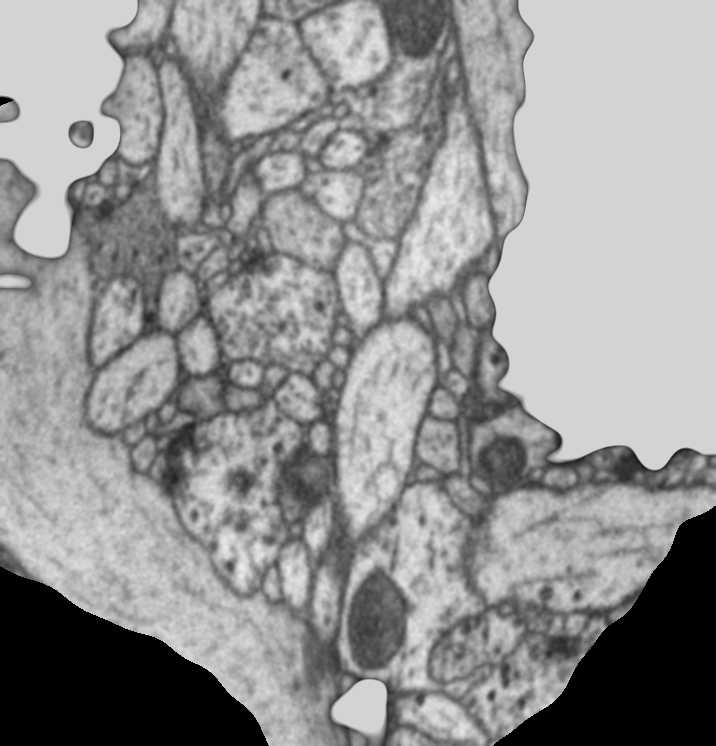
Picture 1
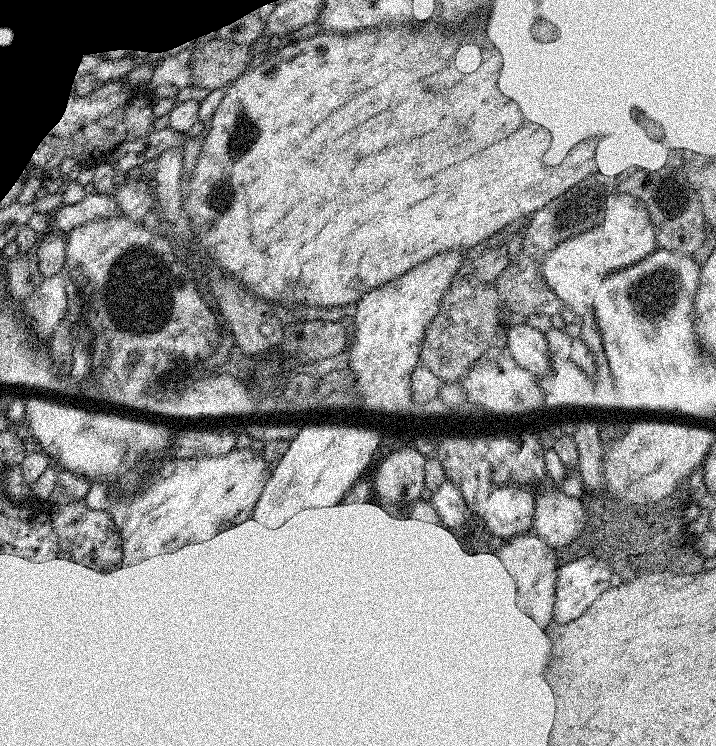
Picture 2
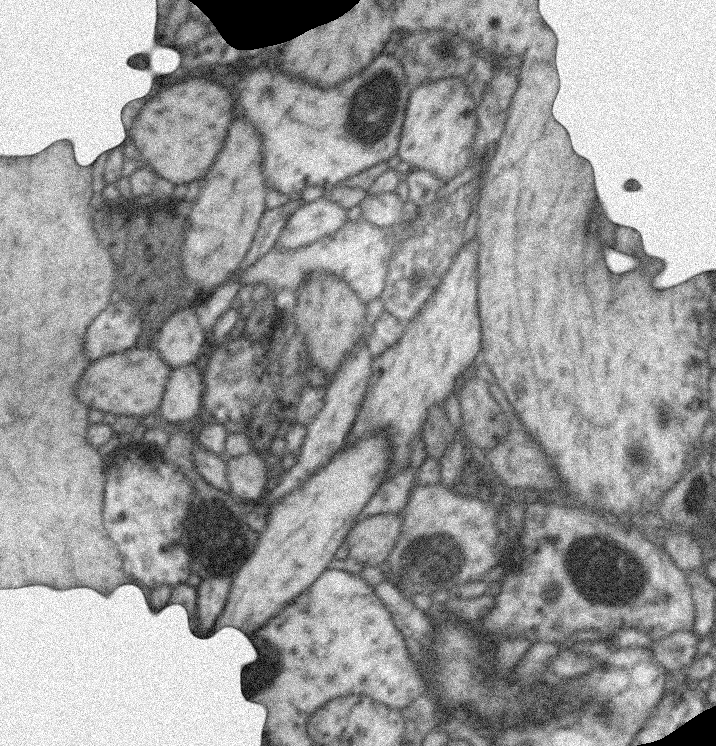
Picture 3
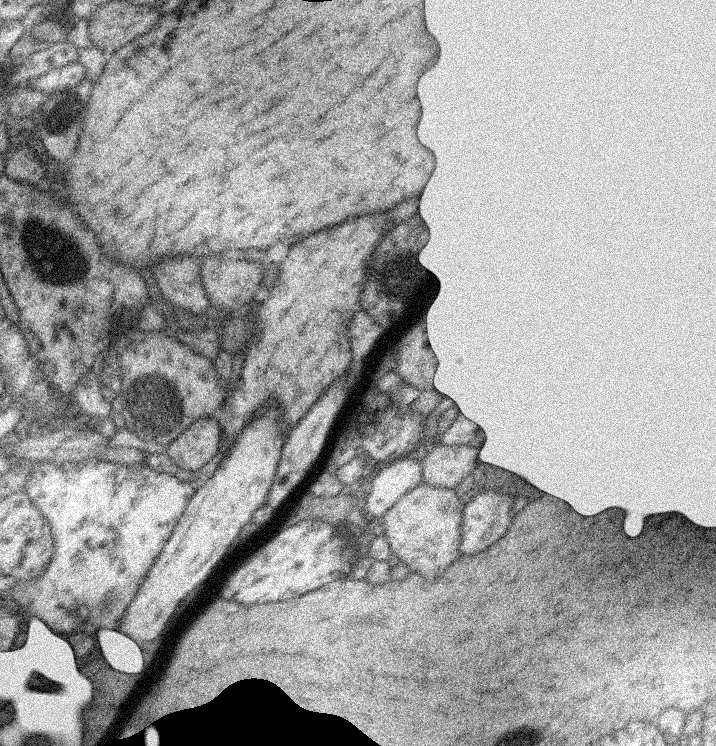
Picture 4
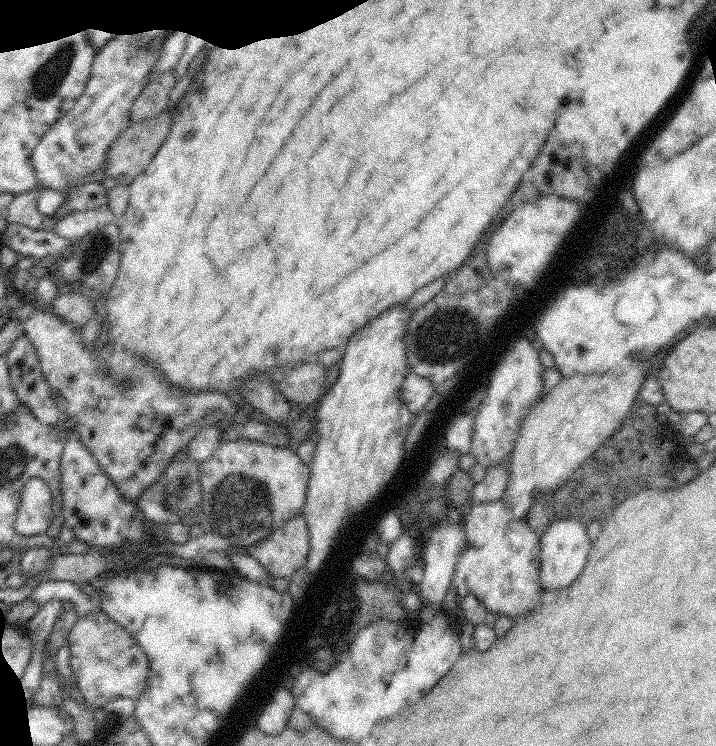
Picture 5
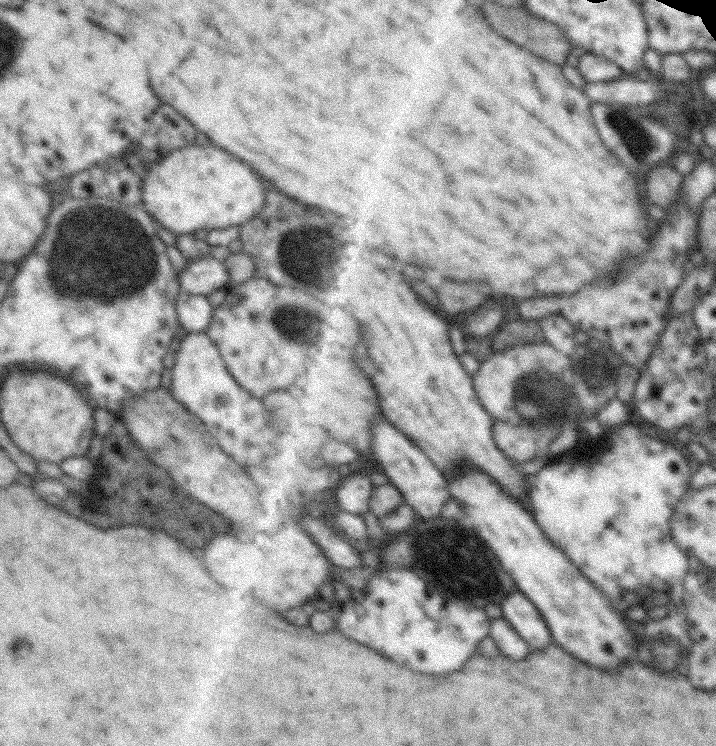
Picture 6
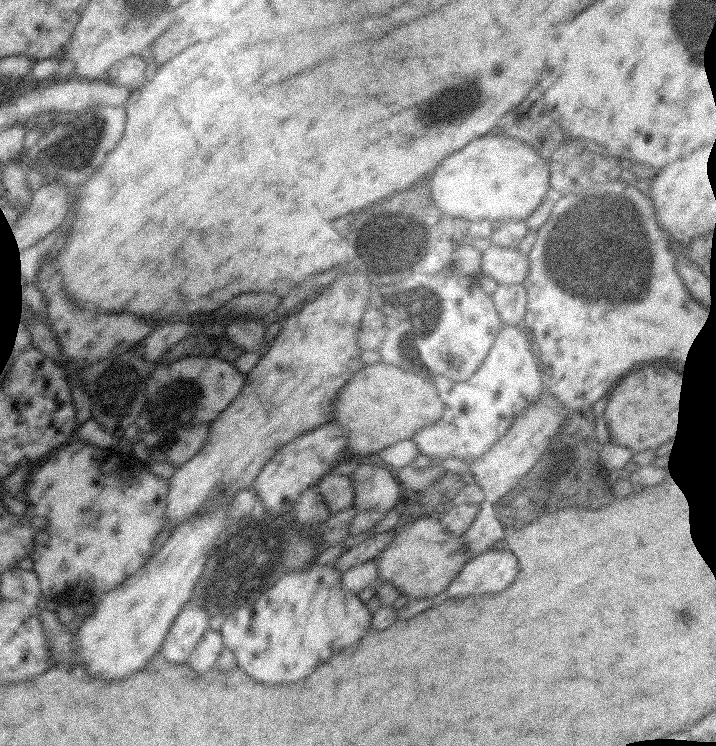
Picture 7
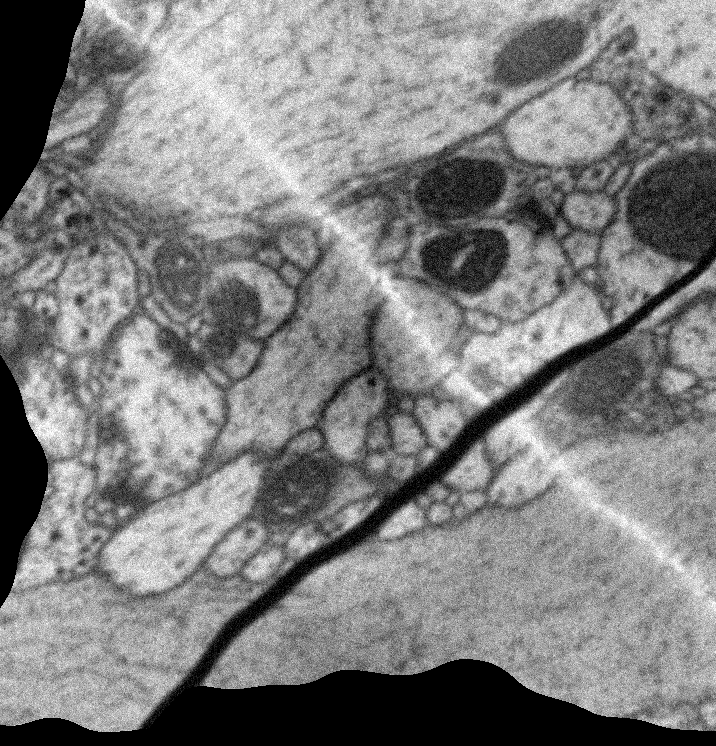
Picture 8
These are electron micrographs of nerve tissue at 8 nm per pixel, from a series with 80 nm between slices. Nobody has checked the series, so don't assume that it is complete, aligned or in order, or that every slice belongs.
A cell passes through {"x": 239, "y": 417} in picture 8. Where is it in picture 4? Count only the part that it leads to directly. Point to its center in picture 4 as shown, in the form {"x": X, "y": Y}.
{"x": 302, "y": 345}

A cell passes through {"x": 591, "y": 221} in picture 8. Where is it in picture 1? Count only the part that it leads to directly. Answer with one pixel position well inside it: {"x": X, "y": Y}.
{"x": 344, "y": 150}

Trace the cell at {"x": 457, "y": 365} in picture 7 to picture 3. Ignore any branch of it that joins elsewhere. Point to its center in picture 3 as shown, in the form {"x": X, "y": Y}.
{"x": 359, "y": 252}

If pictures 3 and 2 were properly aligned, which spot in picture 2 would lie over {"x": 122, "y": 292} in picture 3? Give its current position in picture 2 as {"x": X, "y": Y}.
{"x": 615, "y": 570}

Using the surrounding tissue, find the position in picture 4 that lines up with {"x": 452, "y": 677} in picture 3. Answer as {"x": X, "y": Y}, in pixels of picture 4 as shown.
{"x": 39, "y": 435}

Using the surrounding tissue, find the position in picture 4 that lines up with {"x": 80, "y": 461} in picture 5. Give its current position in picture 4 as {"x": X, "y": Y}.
{"x": 14, "y": 340}

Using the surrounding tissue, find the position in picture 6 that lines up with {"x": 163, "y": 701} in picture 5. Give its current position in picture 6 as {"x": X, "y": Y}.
{"x": 662, "y": 564}

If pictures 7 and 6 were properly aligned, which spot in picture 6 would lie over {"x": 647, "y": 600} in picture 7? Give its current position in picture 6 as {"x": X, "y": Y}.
{"x": 57, "y": 628}

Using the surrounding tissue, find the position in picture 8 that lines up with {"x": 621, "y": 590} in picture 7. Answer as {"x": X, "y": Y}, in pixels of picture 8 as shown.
{"x": 670, "y": 525}

